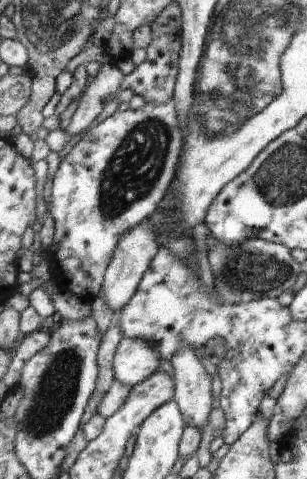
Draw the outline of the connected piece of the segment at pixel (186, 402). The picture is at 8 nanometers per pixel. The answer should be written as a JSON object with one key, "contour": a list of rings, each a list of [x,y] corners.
{"contour":[[[181,345],[173,353],[174,397],[186,426],[202,430],[206,427],[213,409],[211,379],[199,358],[200,351],[189,345]]]}

